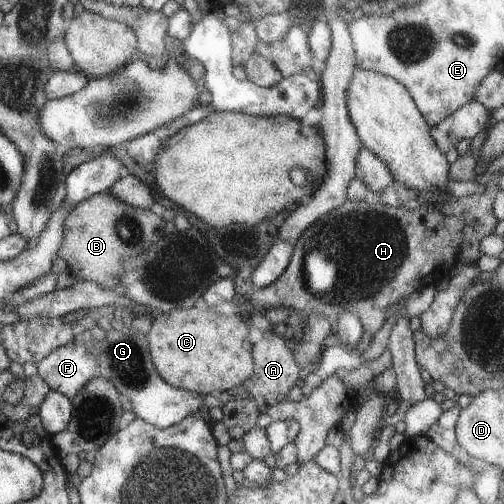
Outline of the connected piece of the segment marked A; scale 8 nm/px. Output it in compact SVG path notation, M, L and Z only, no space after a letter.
M273 330L256 334L252 339L253 372L249 378L243 380L241 384L228 391L229 398L221 406L221 422L227 427L240 426L247 432L255 425L255 418L259 416L267 407L285 400L285 396L293 386L299 384L297 372L298 365L295 364L291 351L285 344L283 338L277 338Z

